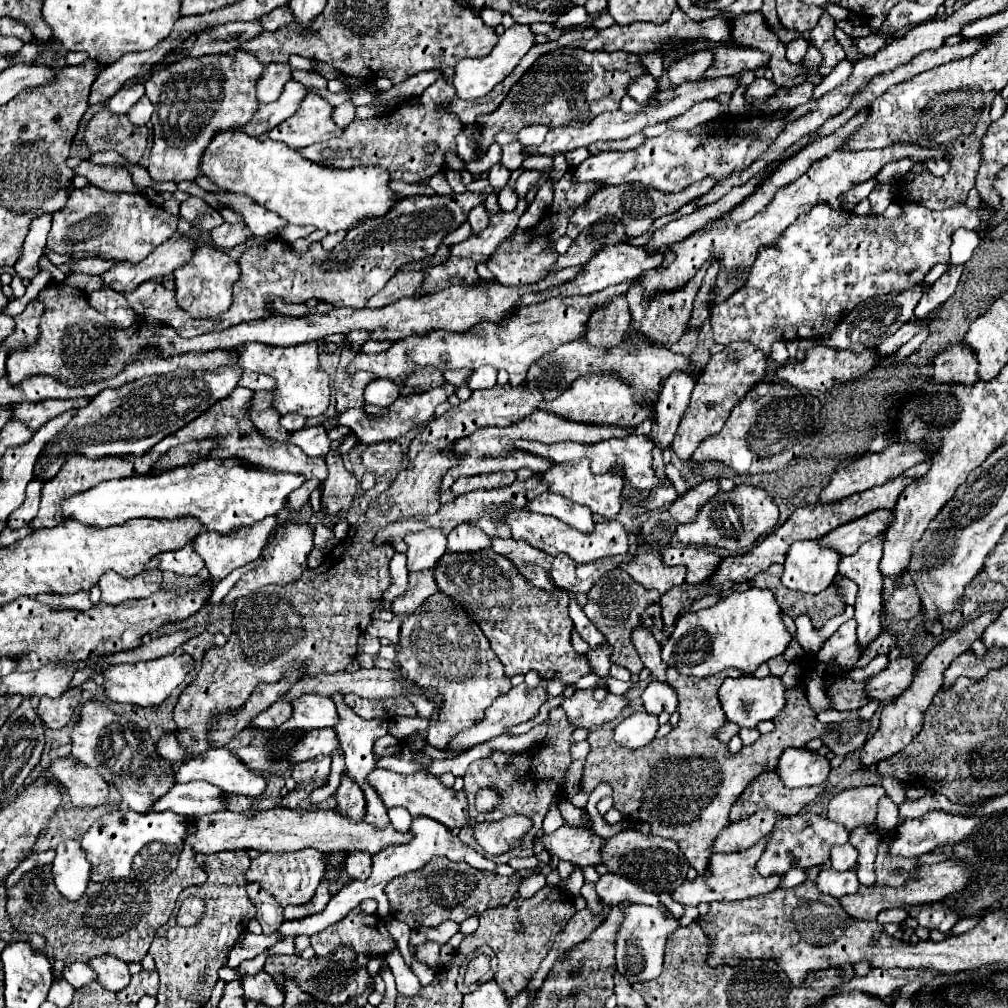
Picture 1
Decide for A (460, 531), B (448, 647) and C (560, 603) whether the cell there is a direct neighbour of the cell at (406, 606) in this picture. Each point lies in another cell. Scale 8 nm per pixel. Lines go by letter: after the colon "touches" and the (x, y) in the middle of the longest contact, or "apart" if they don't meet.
A: apart
B: touches (421, 604)
C: touches (435, 580)

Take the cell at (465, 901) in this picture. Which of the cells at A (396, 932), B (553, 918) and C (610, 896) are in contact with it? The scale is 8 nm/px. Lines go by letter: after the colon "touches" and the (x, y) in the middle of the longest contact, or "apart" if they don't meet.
A: touches (402, 921)
B: touches (494, 907)
C: apart

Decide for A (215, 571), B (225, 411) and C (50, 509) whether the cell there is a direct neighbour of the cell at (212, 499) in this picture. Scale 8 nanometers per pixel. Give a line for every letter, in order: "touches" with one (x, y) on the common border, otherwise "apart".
A: touches (240, 529)
B: touches (256, 467)
C: touches (89, 489)

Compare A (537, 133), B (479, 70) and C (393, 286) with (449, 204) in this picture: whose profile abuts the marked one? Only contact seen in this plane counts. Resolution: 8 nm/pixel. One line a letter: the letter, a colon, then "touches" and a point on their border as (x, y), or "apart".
A: apart
B: apart
C: touches (380, 289)

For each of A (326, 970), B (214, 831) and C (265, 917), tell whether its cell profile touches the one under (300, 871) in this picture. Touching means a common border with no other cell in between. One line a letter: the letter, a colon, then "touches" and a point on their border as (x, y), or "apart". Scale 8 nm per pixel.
A: apart
B: touches (294, 851)
C: touches (267, 891)

